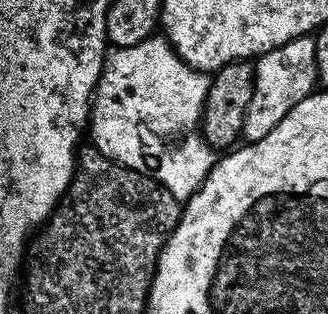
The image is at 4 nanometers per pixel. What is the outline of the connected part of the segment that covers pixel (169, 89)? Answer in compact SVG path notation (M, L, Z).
M152 36L141 40L141 44L108 49L101 76L95 85L95 95L91 98L90 145L117 164L156 178L162 186L169 188L169 192L173 192L175 198L191 198L217 161L216 151L199 135L203 105L207 102L210 87L211 78L204 71L185 64L166 37Z

